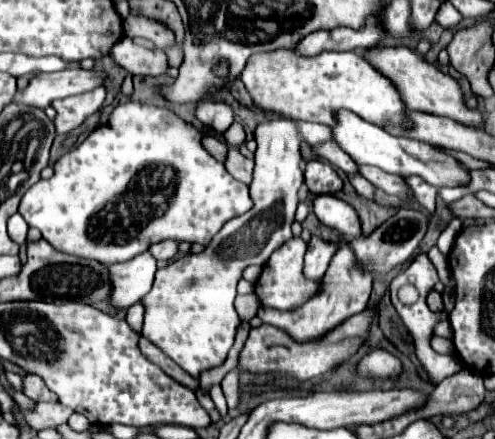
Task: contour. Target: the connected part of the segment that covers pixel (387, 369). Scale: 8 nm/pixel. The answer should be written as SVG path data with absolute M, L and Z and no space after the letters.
M373 349L363 361L359 363L359 371L367 375L377 375L377 377L387 377L387 375L397 375L401 371L401 361L387 351Z

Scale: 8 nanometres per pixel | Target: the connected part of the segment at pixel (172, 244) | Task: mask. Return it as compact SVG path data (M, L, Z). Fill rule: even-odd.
M161 241L155 243L155 247L149 247L149 251L155 255L155 259L173 259L179 253L179 243L177 241Z

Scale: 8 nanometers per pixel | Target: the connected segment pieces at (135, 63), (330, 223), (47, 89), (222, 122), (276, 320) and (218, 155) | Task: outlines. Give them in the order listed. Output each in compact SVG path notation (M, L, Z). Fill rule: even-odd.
M129 37L119 39L111 47L111 59L137 77L157 77L167 69L167 57L161 49L145 49L135 45Z
M335 195L315 197L313 213L323 225L341 231L345 237L355 237L361 233L361 225L355 209L349 203L337 199Z
M65 69L57 73L37 73L31 77L29 85L13 97L13 103L47 109L55 99L65 99L69 95L79 95L95 89L103 83L103 73Z
M203 101L197 107L197 117L203 125L211 127L215 133L225 133L229 125L235 121L235 111L227 103Z
M339 241L339 249L323 281L325 281L323 291L311 303L299 307L299 311L271 311L269 307L261 307L257 315L263 319L263 323L283 329L297 343L311 343L325 337L329 331L339 327L351 315L357 315L367 309L367 301L371 295L371 275L363 275L355 267L355 257L351 255L351 249L347 247L345 241Z
M203 131L203 147L215 157L215 159L219 159L219 161L225 161L227 159L227 153L229 153L229 147L227 147L227 143L223 141L223 139L219 139L219 137L215 137L213 133L209 133L209 131Z

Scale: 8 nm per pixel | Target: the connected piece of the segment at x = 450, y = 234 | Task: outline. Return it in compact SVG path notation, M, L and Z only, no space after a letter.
M453 219L453 221L449 223L449 227L443 229L443 233L441 233L439 239L437 239L439 251L447 251L447 249L453 245L453 237L459 233L459 227L461 227L461 219Z

